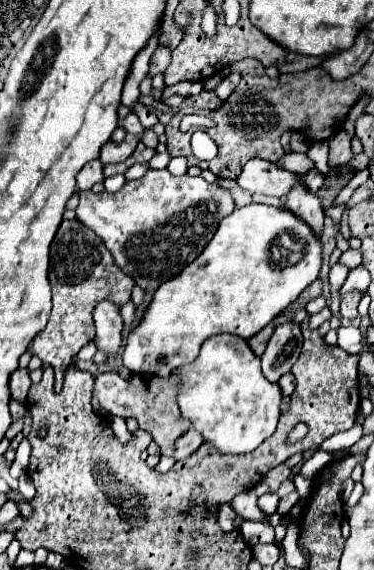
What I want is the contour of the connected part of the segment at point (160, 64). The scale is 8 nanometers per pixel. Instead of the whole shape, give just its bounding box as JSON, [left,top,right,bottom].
[149,46,171,76]

